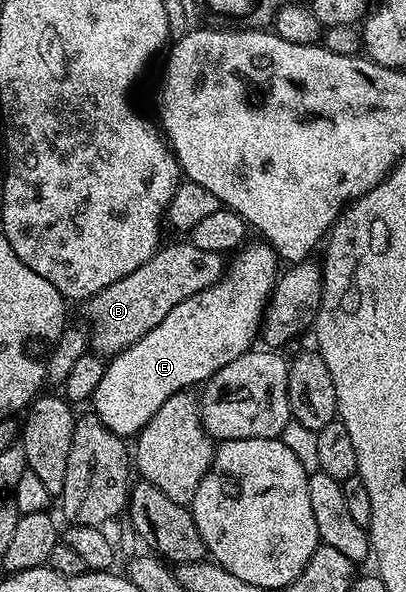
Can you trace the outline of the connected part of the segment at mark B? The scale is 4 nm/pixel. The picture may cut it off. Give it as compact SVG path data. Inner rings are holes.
M190 242L164 243L149 258L149 262L137 266L133 274L117 278L113 286L105 286L105 290L86 301L90 347L103 358L123 352L141 338L145 338L145 334L149 334L149 330L153 330L153 326L157 326L157 322L161 322L161 318L165 318L165 314L169 314L173 306L214 286L223 277L224 267L224 253L197 250L197 246Z

